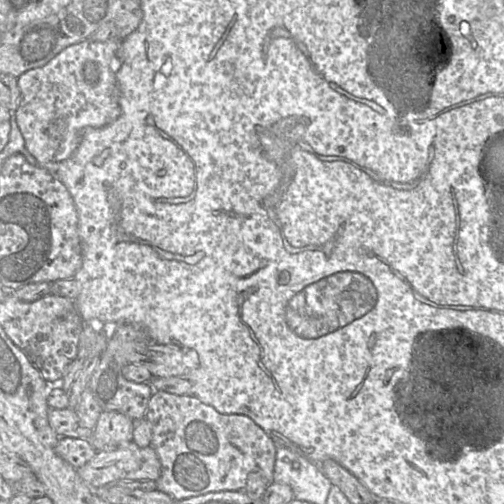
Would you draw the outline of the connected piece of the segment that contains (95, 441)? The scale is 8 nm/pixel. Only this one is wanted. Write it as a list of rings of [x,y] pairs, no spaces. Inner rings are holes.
[[[102,411],[89,439],[97,452],[133,441],[135,421],[117,412]]]

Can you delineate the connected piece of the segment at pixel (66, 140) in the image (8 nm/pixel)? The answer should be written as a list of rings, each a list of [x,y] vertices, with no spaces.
[[[86,39],[70,45],[46,65],[26,71],[17,78],[21,91],[15,120],[27,150],[44,168],[68,159],[77,149],[87,128],[102,128],[121,114],[116,72],[122,40],[104,42]]]

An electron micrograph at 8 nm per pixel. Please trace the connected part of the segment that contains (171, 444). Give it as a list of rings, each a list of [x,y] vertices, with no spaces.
[[[155,391],[150,397],[148,408],[145,413],[145,418],[152,426],[152,440],[150,446],[155,450],[161,464],[161,473],[159,478],[156,480],[156,490],[168,494],[169,496],[174,498],[175,501],[200,496],[210,492],[244,490],[248,476],[252,472],[258,472],[262,474],[269,484],[273,482],[276,445],[274,441],[265,433],[265,431],[248,416],[243,414],[220,413],[214,407],[205,404],[193,395],[176,395],[165,391]]]

